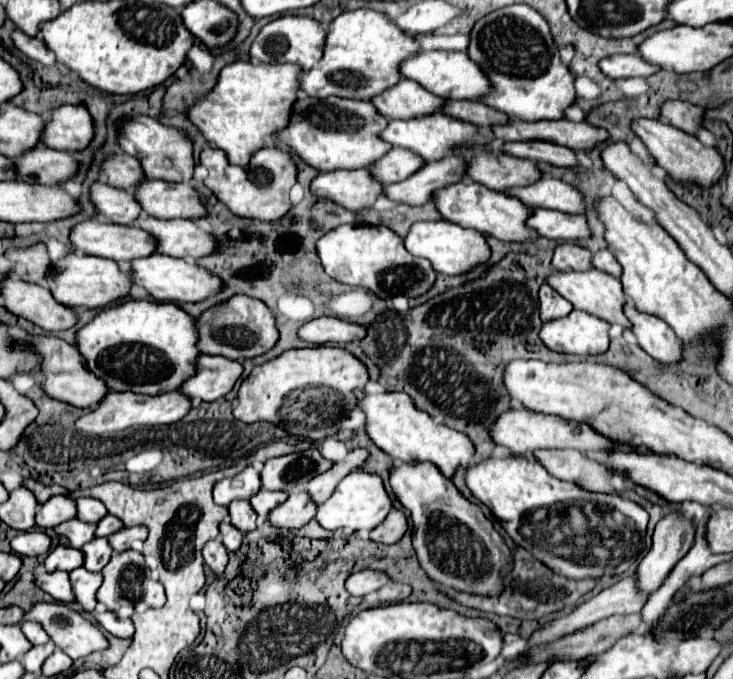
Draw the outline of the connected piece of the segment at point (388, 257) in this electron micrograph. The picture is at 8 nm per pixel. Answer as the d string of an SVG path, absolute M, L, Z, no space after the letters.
M340 225L326 233L316 249L330 277L346 285L364 287L380 299L390 299L394 295L420 297L428 293L436 281L436 271L430 267L430 261L420 257L412 261L412 255L404 247L404 239L384 225Z

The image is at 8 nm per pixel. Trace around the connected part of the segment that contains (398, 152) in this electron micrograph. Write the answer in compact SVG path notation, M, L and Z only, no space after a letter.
M394 147L390 153L386 153L386 157L382 157L372 167L372 175L376 181L380 181L384 185L398 183L398 181L408 179L414 171L418 171L418 167L422 167L422 163L426 163L426 161L420 155L414 155L414 151Z

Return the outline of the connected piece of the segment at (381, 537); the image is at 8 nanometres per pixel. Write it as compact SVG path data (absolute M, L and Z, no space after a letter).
M392 509L392 513L386 517L384 523L380 523L372 533L370 533L370 539L376 541L376 543L384 543L384 545L392 545L396 541L400 541L404 537L408 529L408 521L404 517L402 511L398 509Z

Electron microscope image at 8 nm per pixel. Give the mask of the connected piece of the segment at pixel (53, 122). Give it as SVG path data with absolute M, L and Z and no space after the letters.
M64 105L50 113L46 121L42 143L50 149L76 153L90 145L94 139L94 123L86 107L82 105Z

